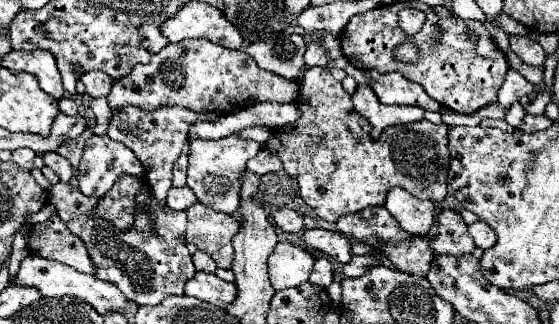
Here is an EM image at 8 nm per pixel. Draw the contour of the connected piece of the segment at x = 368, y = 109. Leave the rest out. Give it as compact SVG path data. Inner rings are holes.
M347 65L345 73L357 81L357 89L353 93L353 107L359 115L363 115L375 131L383 131L389 125L397 123L413 123L423 119L423 109L419 107L401 107L401 105L383 105L375 97L373 89L367 85L365 71Z

